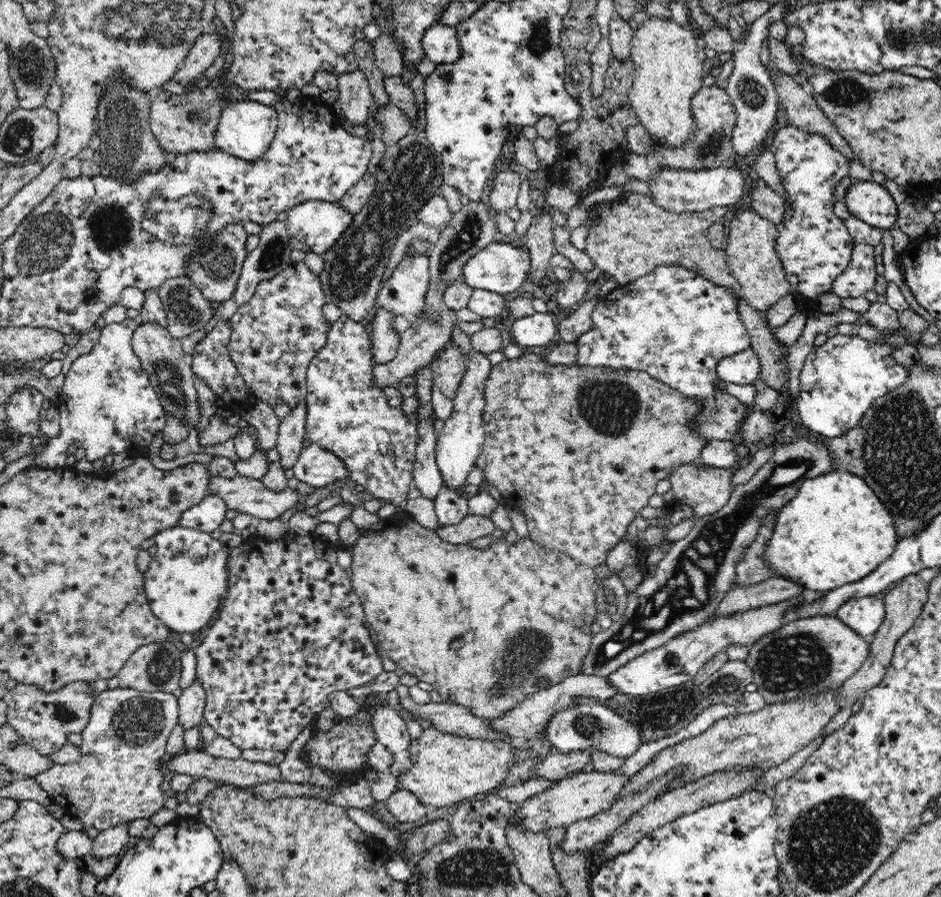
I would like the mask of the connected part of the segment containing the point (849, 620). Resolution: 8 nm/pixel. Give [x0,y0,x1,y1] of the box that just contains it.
[837,595,886,643]

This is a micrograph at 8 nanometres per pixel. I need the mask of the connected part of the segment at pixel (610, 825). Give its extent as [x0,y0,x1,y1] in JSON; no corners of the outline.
[558,773,674,854]

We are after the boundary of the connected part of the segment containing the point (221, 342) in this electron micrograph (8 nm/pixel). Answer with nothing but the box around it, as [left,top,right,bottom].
[193,321,255,414]

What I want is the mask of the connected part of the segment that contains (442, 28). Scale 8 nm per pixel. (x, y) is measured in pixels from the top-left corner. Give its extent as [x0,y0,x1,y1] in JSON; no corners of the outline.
[420,22,460,65]

